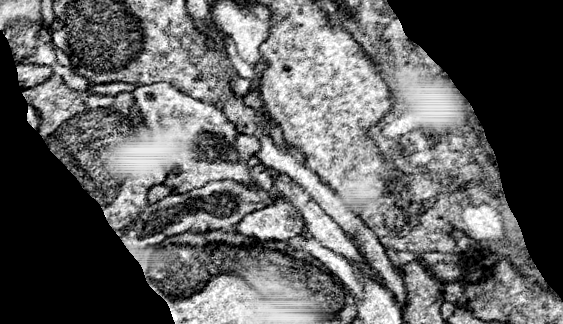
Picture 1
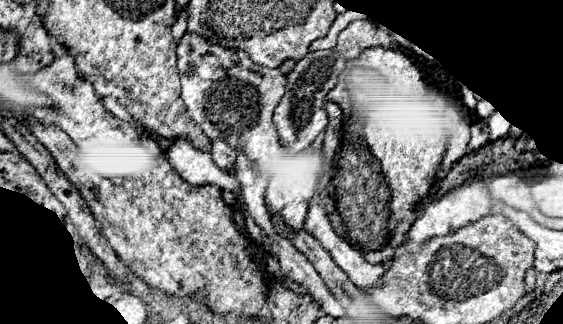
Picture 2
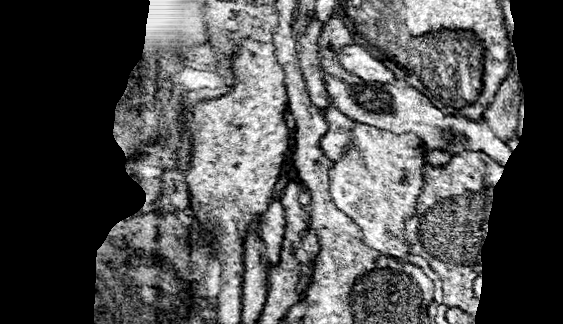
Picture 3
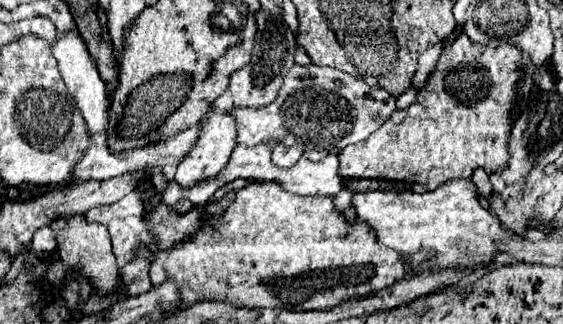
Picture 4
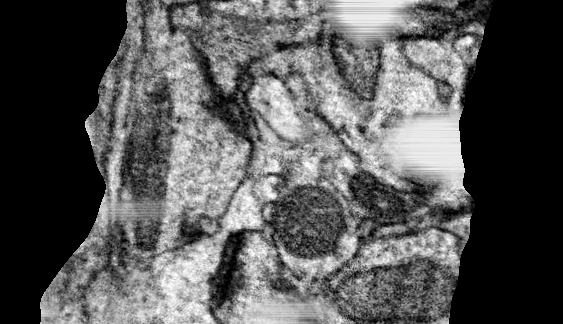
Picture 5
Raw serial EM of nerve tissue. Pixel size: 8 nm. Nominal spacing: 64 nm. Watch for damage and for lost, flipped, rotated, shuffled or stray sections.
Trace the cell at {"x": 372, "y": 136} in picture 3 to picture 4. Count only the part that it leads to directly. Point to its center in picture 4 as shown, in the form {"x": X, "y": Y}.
{"x": 325, "y": 108}

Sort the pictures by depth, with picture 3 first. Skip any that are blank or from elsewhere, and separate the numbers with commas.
3, 1, 2, 4, 5

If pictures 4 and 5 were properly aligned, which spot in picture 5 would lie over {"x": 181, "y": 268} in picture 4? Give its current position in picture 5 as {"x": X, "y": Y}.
{"x": 182, "y": 58}

